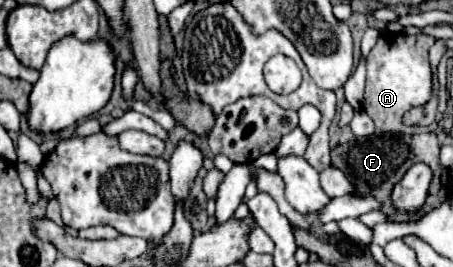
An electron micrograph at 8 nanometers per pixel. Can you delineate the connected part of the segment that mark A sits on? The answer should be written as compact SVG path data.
M384 33L366 57L366 93L364 111L382 133L418 133L420 129L402 123L404 113L410 107L424 105L432 93L432 71L428 63L428 49L436 39L430 35L406 35L406 33Z

